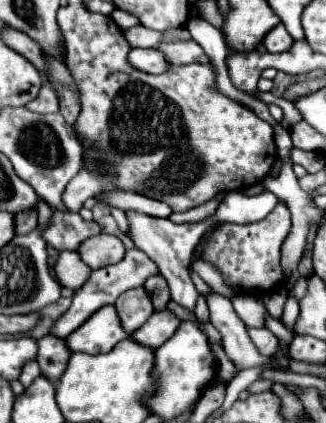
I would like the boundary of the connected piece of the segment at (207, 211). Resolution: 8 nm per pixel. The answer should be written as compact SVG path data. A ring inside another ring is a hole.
M218 193L216 197L212 197L210 201L206 201L204 205L198 205L190 211L184 211L184 213L172 213L170 215L170 221L174 223L198 223L198 221L204 221L208 217L212 217L218 209L218 205L222 203L222 199L226 197L226 193Z

